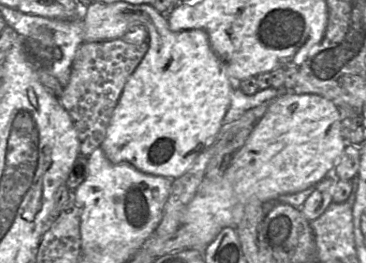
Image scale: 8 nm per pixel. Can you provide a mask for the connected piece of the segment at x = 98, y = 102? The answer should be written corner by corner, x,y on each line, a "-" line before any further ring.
123,39
83,42
78,48
70,79
59,101
77,130
80,154
90,155
105,138
113,110
130,75
147,53
147,41
132,44

